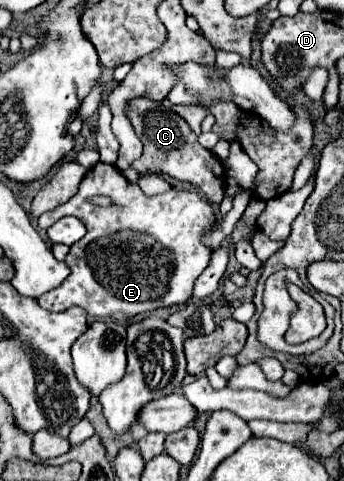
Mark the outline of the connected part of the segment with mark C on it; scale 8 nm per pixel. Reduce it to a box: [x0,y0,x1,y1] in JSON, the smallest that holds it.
[128,97,226,203]

